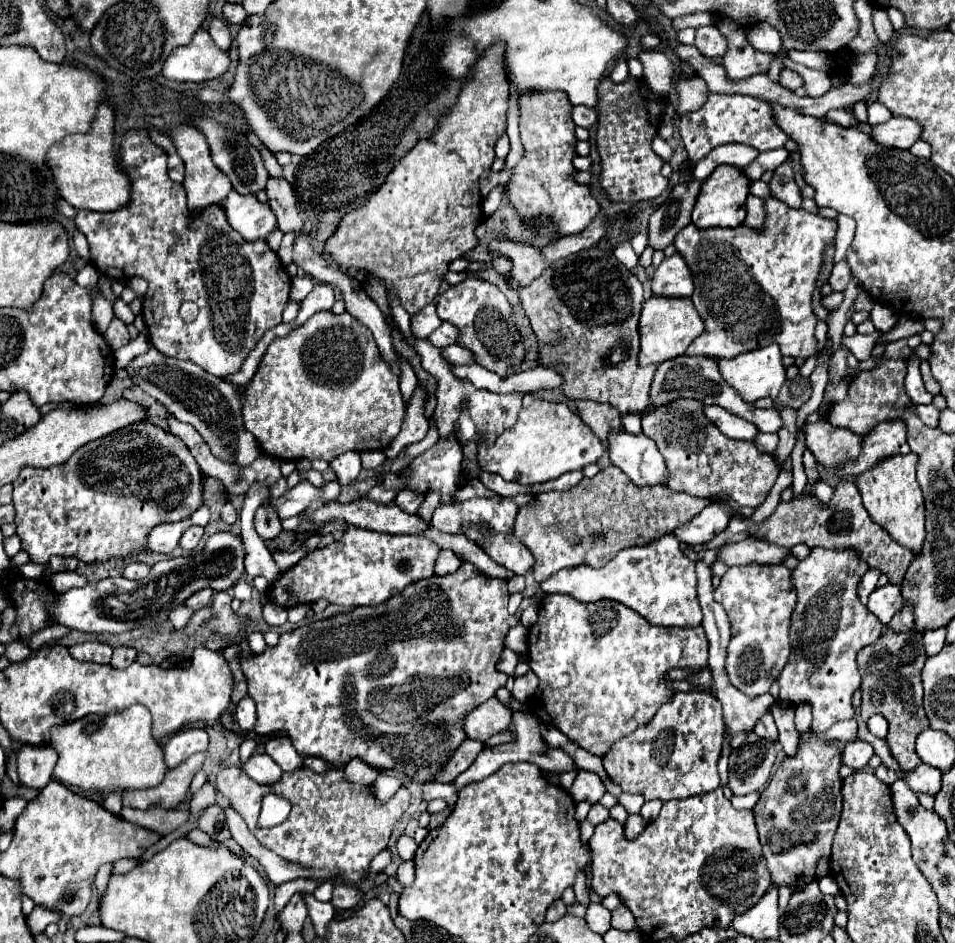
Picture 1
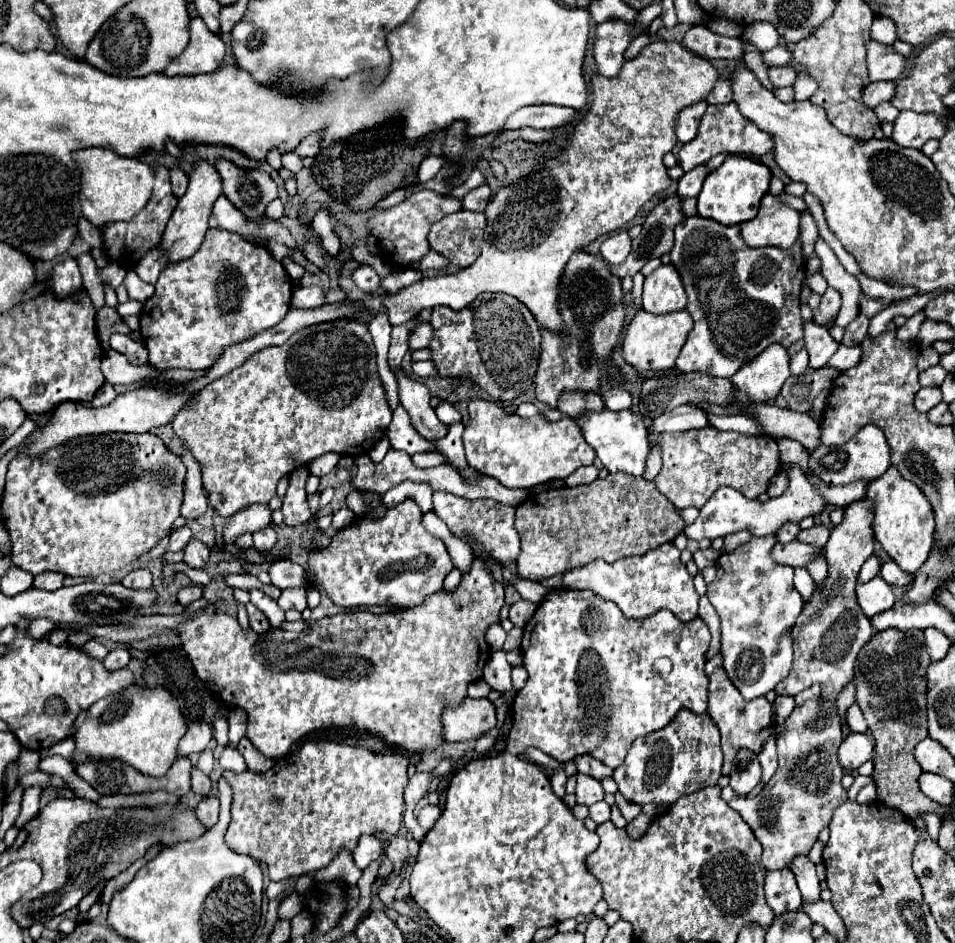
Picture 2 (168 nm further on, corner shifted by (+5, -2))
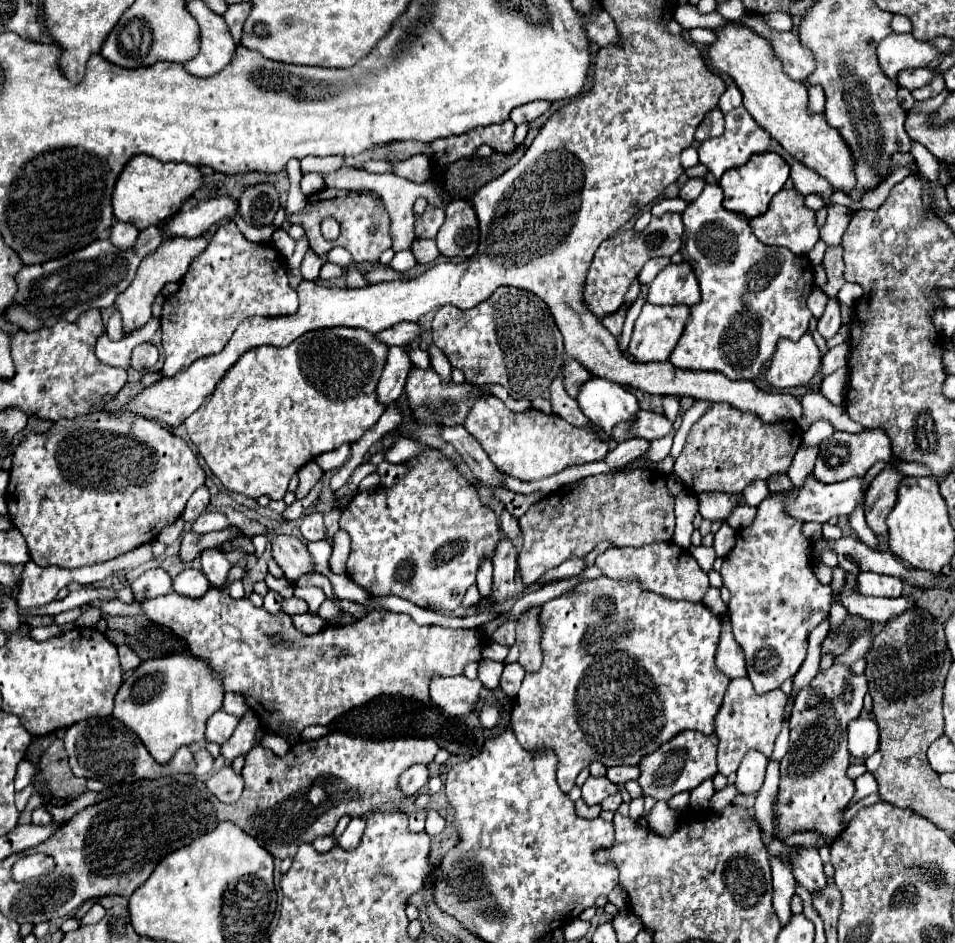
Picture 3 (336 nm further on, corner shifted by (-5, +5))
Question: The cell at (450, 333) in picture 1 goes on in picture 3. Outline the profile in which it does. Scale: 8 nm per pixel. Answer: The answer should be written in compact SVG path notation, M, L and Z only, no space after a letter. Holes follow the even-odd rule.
M402 322L398 326L392 326L392 328L386 328L386 330L378 332L378 334L374 334L374 338L382 340L382 344L386 344L390 348L390 346L404 346L404 344L412 342L418 334L420 334L418 324Z

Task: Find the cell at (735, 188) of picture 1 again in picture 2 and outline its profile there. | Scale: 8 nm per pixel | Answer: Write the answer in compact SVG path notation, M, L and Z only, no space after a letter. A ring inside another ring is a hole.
M728 157L716 171L706 177L698 195L698 215L720 221L722 225L738 225L754 219L760 207L760 199L768 193L770 177L770 169L762 163L742 157Z

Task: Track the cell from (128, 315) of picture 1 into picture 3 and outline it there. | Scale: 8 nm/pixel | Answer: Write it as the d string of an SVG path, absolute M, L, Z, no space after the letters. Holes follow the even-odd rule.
M116 220L114 226L112 226L112 236L110 236L110 240L112 240L112 244L118 246L118 248L122 248L122 246L128 248L128 246L132 246L132 242L134 242L136 236L138 236L136 226L130 226L128 222Z

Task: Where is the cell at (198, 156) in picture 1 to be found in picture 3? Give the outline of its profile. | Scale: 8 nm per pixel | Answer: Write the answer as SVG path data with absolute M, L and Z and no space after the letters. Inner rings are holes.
M223 218L218 221L218 224L210 226L208 232L204 232L202 236L198 238L172 238L168 242L164 242L154 254L150 254L148 258L142 260L140 268L138 268L138 274L134 278L134 282L128 286L126 292L122 292L116 300L116 310L122 314L122 328L124 328L124 334L128 336L130 332L146 326L146 322L152 318L152 304L156 300L156 296L162 292L162 288L168 284L168 282L180 282L182 276L186 274L192 258L196 258L210 242L212 234L218 230L220 224L226 224L229 222L228 218Z

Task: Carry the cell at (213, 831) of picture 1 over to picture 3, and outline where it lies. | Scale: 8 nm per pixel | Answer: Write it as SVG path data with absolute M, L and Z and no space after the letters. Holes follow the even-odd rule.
M232 766L222 768L214 776L208 778L208 790L222 802L236 802L244 790L244 780Z

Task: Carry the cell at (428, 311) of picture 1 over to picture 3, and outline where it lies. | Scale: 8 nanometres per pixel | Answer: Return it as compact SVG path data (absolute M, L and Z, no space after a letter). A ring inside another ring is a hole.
M392 346L388 352L386 368L384 368L380 382L376 386L378 402L382 402L388 408L390 404L394 404L400 398L400 394L404 390L404 380L406 380L410 368L412 368L412 364L410 364L410 358L404 352L404 348Z

